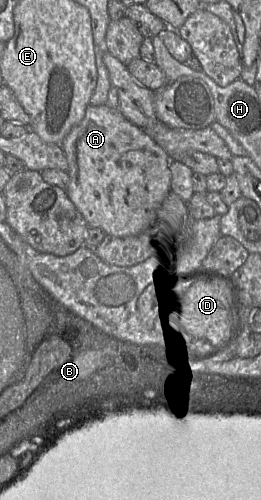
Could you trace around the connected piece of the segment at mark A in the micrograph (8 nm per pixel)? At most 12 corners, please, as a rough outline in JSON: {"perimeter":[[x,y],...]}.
{"perimeter":[[118,108],[63,139],[66,193],[89,228],[152,226],[170,158]]}

